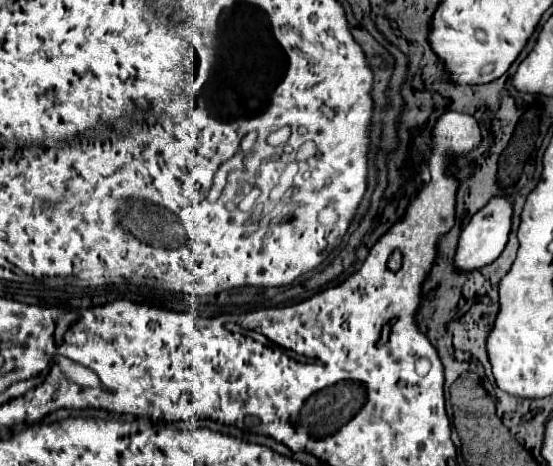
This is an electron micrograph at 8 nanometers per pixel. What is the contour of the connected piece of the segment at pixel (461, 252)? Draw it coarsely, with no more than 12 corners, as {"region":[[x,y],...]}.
{"region":[[512,197],[490,199],[462,229],[454,269],[496,261],[512,223]]}

